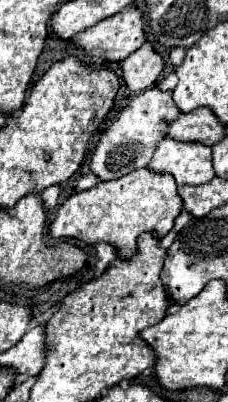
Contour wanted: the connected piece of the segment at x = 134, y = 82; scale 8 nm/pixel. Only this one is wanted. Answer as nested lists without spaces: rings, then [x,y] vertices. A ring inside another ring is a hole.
[[[143,44],[129,58],[121,62],[123,80],[131,92],[143,92],[151,88],[161,72],[165,70],[163,56],[153,48],[153,44]]]

